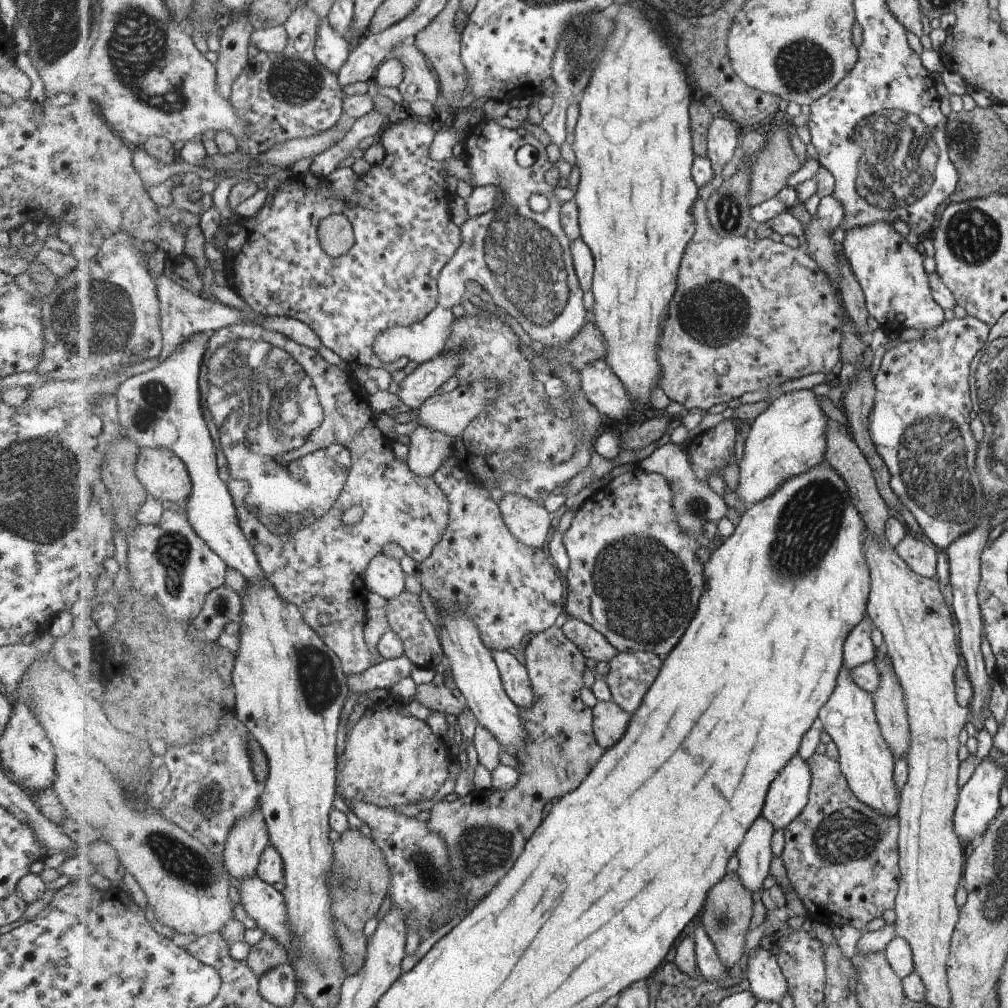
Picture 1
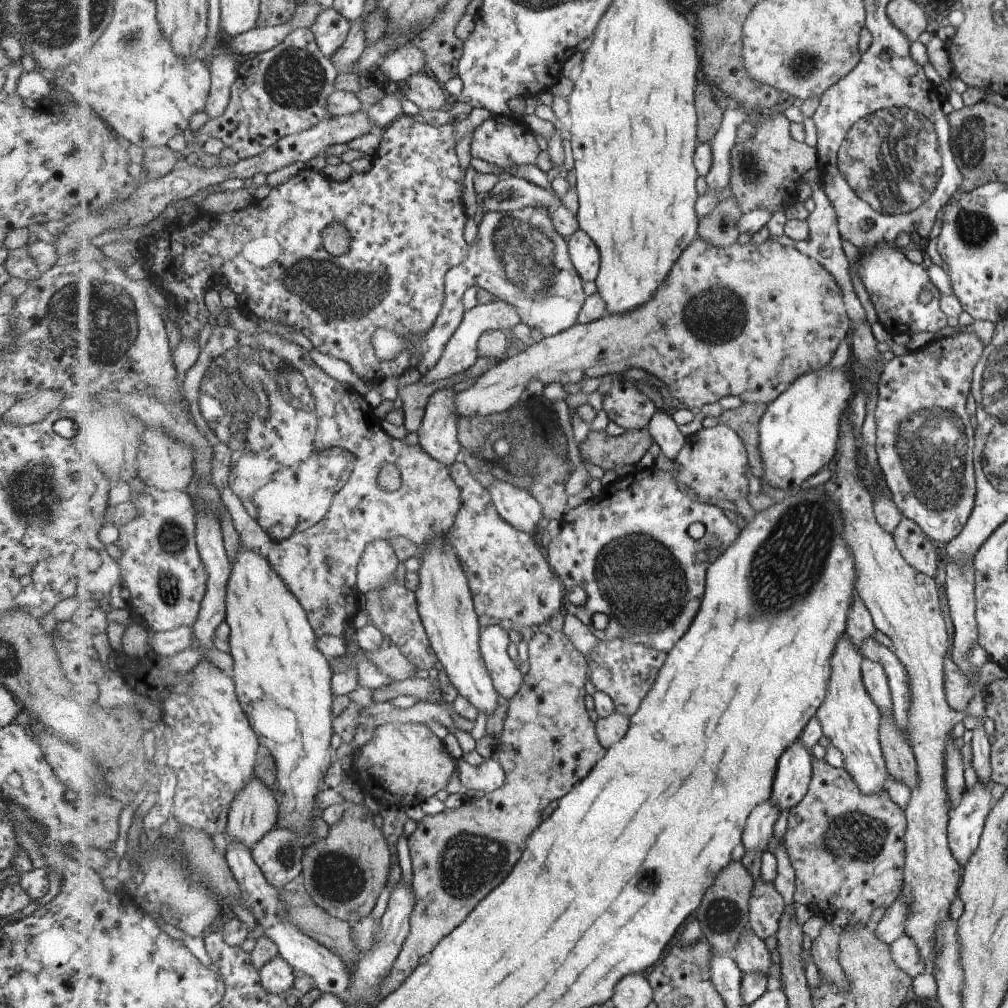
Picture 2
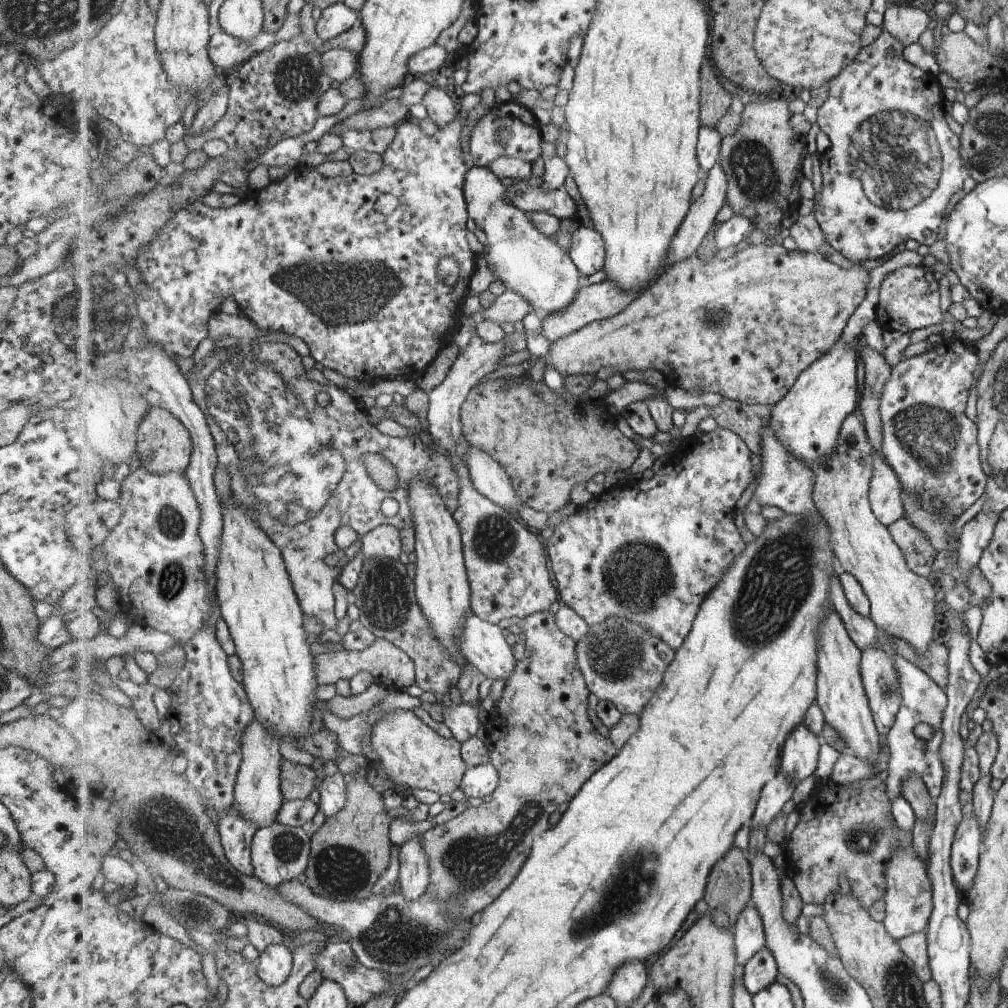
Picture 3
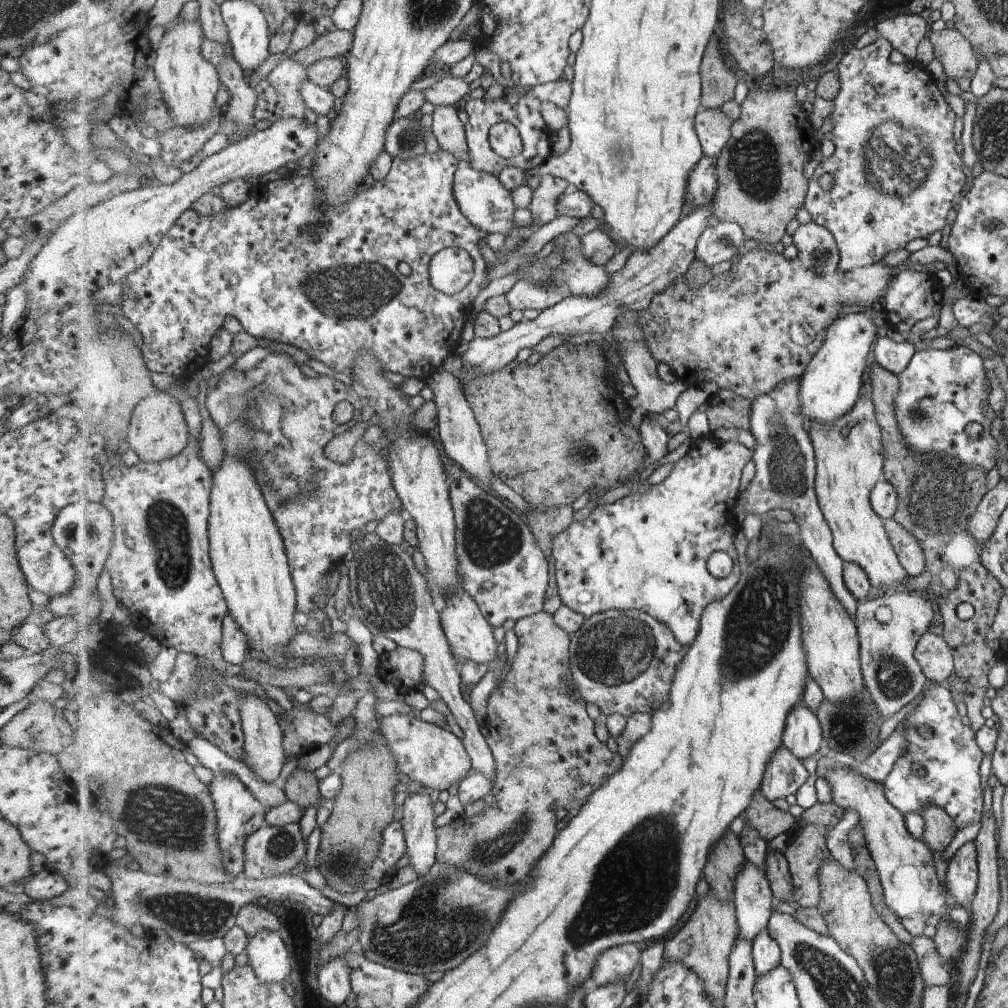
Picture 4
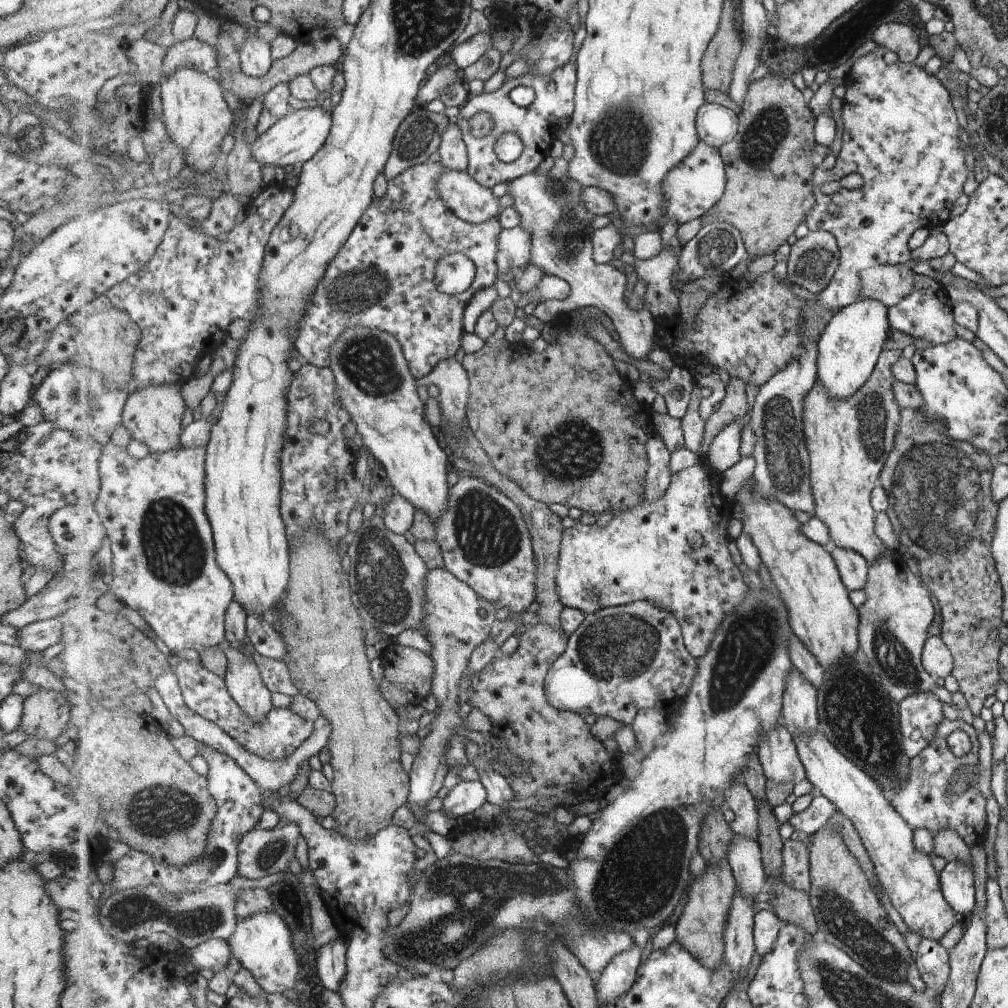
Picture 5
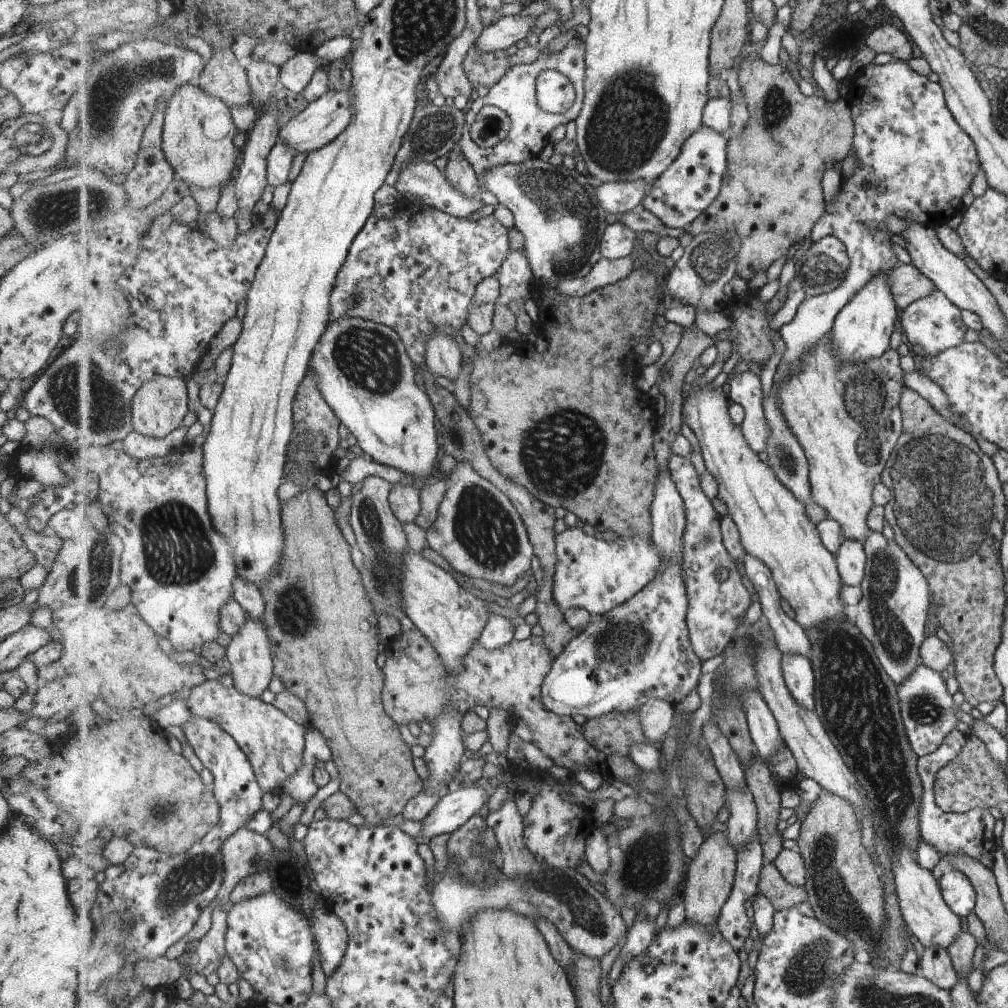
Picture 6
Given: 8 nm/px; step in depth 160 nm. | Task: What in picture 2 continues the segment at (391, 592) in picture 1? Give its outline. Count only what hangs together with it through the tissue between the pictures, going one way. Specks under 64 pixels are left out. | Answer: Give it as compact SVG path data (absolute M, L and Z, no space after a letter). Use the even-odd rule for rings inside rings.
M387 540L371 542L358 568L358 590L362 597L386 587L400 565L393 546Z

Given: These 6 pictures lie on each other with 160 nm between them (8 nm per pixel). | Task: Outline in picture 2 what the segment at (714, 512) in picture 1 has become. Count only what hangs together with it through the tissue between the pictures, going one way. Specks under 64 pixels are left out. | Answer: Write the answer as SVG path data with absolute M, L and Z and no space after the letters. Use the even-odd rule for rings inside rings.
M661 408L655 413L647 427L662 453L674 463L687 437L679 430L675 418L671 413L668 414L668 412L664 412L664 408Z

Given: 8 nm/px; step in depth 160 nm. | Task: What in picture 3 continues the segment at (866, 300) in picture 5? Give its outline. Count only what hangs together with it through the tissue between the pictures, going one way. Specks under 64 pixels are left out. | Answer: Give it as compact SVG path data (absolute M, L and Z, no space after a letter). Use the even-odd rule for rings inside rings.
M841 336L830 351L803 372L789 394L774 405L771 424L778 439L811 466L818 465L822 456L835 450L845 419L853 411L857 412L857 358L861 354L855 346L855 342L848 343Z

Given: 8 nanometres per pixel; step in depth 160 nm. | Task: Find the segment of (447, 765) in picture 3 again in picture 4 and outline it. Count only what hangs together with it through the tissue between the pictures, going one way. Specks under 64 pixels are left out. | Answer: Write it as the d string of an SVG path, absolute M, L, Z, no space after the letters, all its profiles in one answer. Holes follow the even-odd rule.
M405 711L383 717L378 722L381 734L388 740L399 770L405 777L416 781L429 790L448 790L459 780L463 782L473 770L470 754L463 739L447 727L421 720Z

